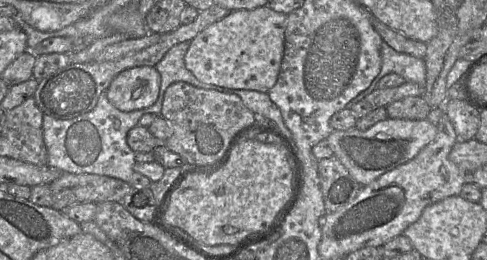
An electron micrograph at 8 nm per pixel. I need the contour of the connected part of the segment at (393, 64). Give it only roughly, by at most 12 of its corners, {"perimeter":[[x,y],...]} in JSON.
{"perimeter":[[384,40],[379,74],[366,90],[347,105],[365,99],[389,73],[424,87],[424,59],[400,53]]}

